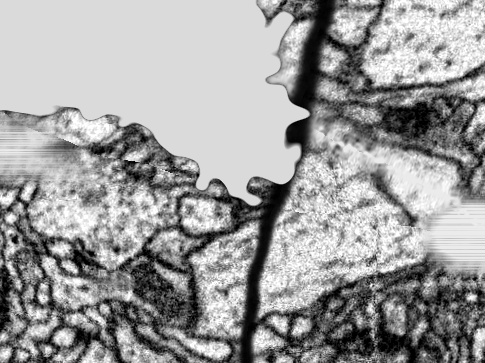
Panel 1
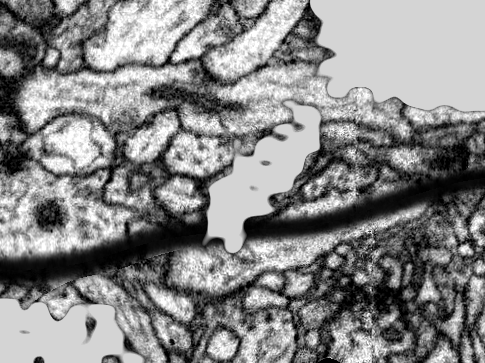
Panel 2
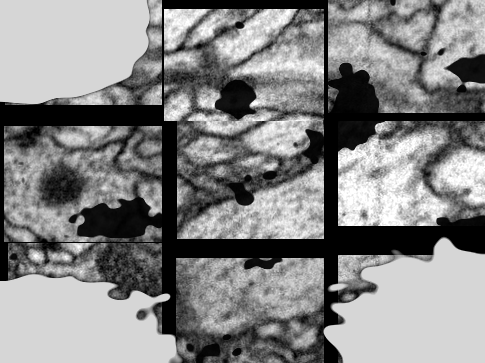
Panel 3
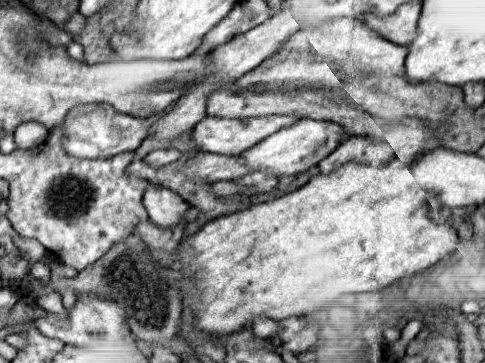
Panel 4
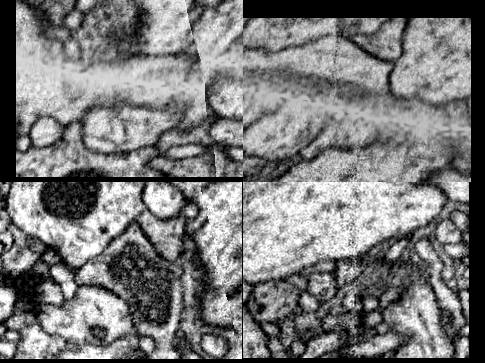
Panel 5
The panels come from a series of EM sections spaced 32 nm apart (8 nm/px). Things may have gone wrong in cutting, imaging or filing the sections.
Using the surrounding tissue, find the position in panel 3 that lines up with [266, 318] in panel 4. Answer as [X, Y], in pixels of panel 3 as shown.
[268, 319]

